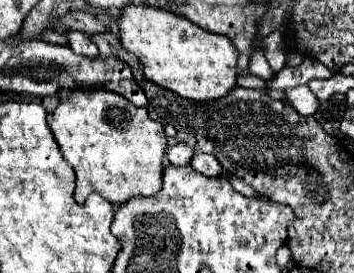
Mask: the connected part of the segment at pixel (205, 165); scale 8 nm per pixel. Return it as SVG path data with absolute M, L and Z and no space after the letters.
M196 153L192 163L190 163L198 173L206 175L206 177L216 177L222 175L224 169L222 165L218 165L218 159L214 155L204 155L204 153Z

